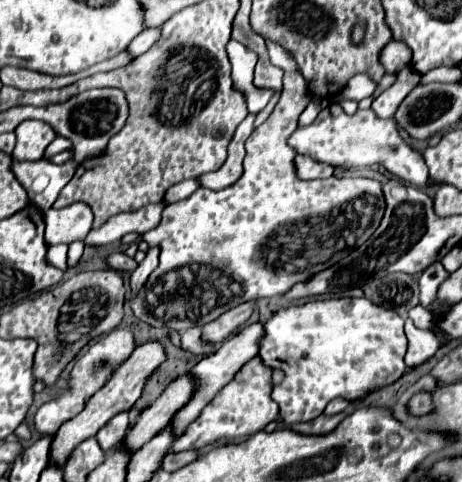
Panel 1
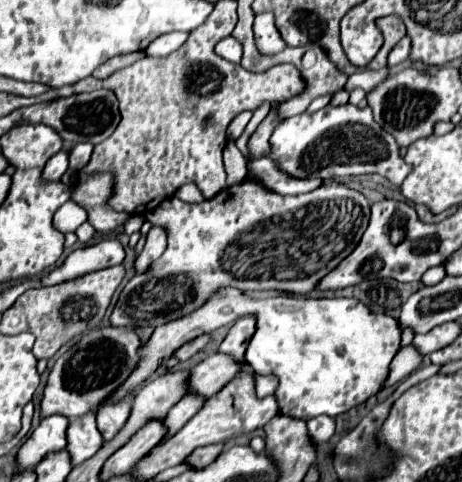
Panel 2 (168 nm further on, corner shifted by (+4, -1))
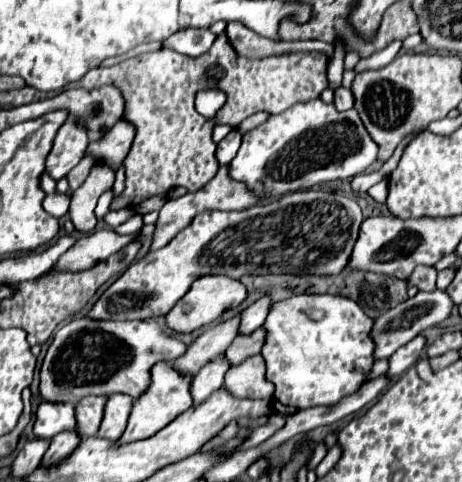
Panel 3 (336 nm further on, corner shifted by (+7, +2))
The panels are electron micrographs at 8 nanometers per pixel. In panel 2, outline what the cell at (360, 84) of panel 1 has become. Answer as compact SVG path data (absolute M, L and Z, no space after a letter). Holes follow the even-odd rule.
M388 68L356 72L356 74L352 74L352 76L348 78L346 90L352 90L352 88L364 88L366 92L370 92L370 90L372 90L372 88L376 88L376 84L380 84L386 76L388 76Z

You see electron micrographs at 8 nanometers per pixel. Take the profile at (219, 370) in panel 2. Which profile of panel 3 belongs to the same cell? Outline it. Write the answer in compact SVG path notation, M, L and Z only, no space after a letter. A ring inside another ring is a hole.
M259 327L257 331L253 331L249 337L241 337L237 335L235 341L225 349L225 359L229 361L231 367L235 365L241 365L245 359L257 355L261 351L261 345L263 345L263 339L265 339L265 331L263 327Z

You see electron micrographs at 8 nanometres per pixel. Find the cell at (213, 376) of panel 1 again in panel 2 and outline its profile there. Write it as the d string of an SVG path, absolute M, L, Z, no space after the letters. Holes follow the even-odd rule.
M254 316L240 318L230 328L230 332L224 338L224 342L220 344L220 352L232 354L234 360L242 360L244 358L244 352L248 348L248 342L250 342L250 338L252 338L254 332L256 332L256 318Z

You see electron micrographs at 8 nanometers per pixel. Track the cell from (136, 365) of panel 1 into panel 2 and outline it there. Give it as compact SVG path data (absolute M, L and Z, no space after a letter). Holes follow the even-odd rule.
M220 288L220 292L214 292L196 312L154 330L152 338L140 350L142 360L138 368L124 386L114 392L112 400L124 398L128 390L134 390L150 378L176 348L234 323L241 312L254 312L258 318L258 328L246 350L248 364L258 374L276 374L280 378L276 390L278 408L282 414L300 420L310 420L320 414L338 416L378 394L400 346L402 332L398 322L388 314L370 312L356 298L258 298L236 288Z

